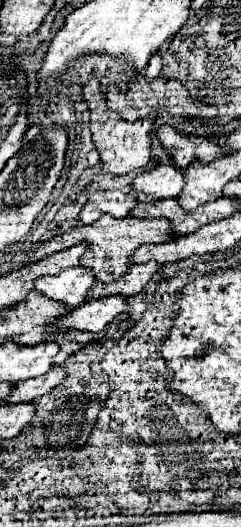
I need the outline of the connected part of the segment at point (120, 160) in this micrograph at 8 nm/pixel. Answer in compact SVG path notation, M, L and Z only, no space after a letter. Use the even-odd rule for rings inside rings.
M91 79L87 81L83 87L83 100L87 101L90 111L90 131L93 133L93 141L95 141L95 147L99 149L101 153L101 161L103 161L103 167L107 171L111 171L113 175L125 175L129 171L139 171L143 169L149 159L151 159L151 139L149 139L149 133L153 129L153 123L157 119L157 115L147 115L143 117L141 121L133 121L133 123L127 123L123 117L119 117L119 113L111 111L107 107L107 97L105 93L101 91L101 83L99 79Z

